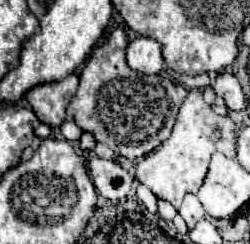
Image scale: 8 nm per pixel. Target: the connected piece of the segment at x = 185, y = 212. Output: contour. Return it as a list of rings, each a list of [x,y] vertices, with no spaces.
[[[186,194],[186,198],[182,200],[182,206],[180,206],[180,216],[186,220],[186,224],[192,228],[198,220],[202,220],[206,216],[202,204],[198,202],[196,194]]]

